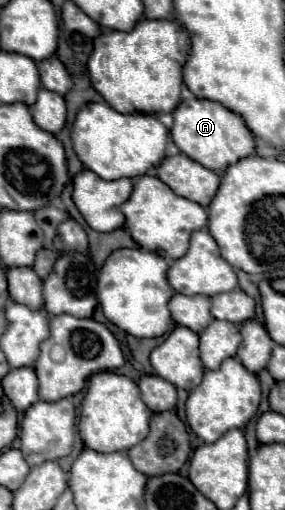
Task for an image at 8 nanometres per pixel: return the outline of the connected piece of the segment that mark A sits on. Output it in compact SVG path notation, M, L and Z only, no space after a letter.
M192 97L182 101L172 115L174 115L174 125L170 129L170 135L176 147L190 159L208 167L210 171L222 173L226 171L228 165L254 155L254 135L246 127L244 119L216 101Z

